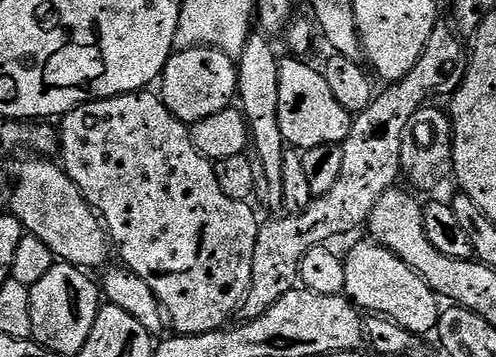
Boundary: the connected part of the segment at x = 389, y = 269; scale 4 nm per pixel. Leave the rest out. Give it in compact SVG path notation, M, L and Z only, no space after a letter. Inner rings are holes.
M375 241L368 243L356 243L349 249L348 255L343 256L344 268L346 269L346 285L344 294L352 300L357 308L373 315L382 315L385 319L393 319L402 329L421 337L430 336L437 330L439 325L440 312L442 310L441 300L436 292L430 289L430 285L406 261L402 261L394 253L390 253L385 247Z

